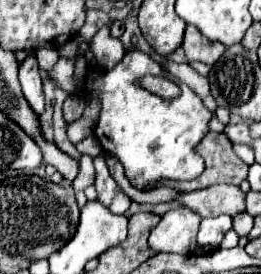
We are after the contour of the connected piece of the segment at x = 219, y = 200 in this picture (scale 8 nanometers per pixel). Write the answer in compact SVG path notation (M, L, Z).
M211 185L199 191L181 193L177 203L193 209L201 217L215 217L215 215L235 215L245 211L245 193L235 185Z

